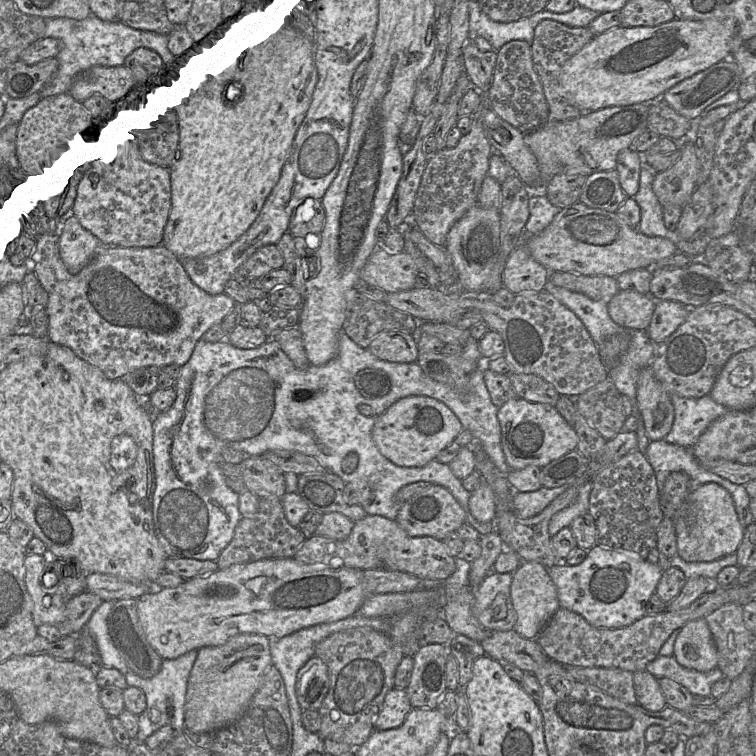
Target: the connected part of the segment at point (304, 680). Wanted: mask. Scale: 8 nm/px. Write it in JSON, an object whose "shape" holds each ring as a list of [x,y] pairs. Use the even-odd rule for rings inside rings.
{"shape":[[[313,656],[299,670],[296,678],[296,697],[303,711],[319,710],[329,690],[330,679],[326,664]]]}

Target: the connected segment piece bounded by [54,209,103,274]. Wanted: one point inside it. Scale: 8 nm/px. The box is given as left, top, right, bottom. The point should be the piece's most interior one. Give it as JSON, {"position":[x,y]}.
{"position":[77,246]}

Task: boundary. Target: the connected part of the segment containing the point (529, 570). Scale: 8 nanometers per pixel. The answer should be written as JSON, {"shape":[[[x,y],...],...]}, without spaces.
{"shape":[[[523,561],[513,573],[511,598],[517,613],[514,630],[526,639],[536,639],[549,619],[560,608],[557,587],[548,569],[534,561]]]}

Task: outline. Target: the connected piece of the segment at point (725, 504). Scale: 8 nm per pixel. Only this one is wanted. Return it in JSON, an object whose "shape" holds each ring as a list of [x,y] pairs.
{"shape":[[[713,482],[696,488],[672,520],[676,532],[677,555],[686,562],[710,562],[733,554],[744,537],[745,529],[739,521],[731,494]]]}

